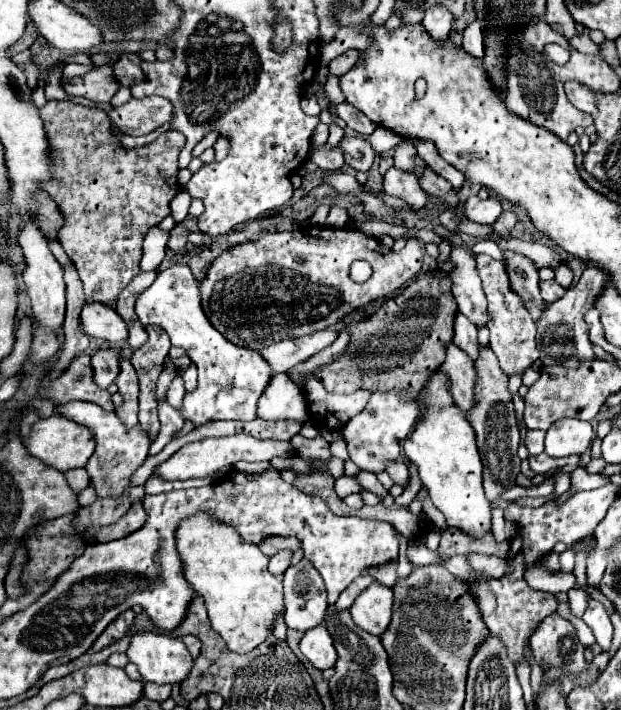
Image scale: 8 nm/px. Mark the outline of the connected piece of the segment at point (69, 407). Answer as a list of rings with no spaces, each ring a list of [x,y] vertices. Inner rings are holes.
[[[67,401],[63,405],[57,405],[55,413],[65,419],[71,419],[79,425],[85,425],[91,431],[91,435],[97,443],[97,449],[95,449],[97,453],[91,455],[91,461],[87,463],[85,469],[87,469],[87,473],[91,477],[91,485],[95,487],[99,497],[117,497],[123,491],[129,491],[131,501],[141,501],[145,497],[143,487],[129,485],[131,473],[145,461],[145,457],[149,453],[149,445],[151,445],[147,433],[139,425],[133,427],[131,431],[127,431],[125,427],[121,427],[121,421],[117,421],[113,411],[105,413],[99,405],[85,403],[85,401]]]

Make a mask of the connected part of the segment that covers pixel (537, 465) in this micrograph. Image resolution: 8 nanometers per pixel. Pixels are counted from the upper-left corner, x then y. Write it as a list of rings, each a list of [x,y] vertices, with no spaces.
[[[541,453],[541,455],[535,455],[535,457],[529,457],[529,465],[535,473],[549,473],[549,471],[555,471],[563,465],[569,465],[569,463],[579,463],[579,457],[565,457],[565,459],[553,459],[549,457],[547,453]]]

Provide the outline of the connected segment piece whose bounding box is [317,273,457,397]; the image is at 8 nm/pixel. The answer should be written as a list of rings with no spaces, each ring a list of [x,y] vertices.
[[[433,273],[419,275],[401,295],[389,299],[381,309],[375,311],[367,321],[349,325],[353,341],[349,345],[349,353],[337,365],[329,365],[317,373],[323,385],[333,393],[353,393],[355,389],[369,389],[369,391],[385,391],[385,389],[409,389],[409,397],[417,397],[429,377],[435,373],[437,365],[443,361],[445,341],[451,341],[451,327],[453,327],[453,313],[457,311],[457,303],[449,293],[449,277],[445,281],[435,279]]]

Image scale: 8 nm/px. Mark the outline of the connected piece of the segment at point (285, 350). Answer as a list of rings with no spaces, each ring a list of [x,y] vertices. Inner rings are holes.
[[[325,329],[321,333],[313,333],[309,337],[297,337],[293,341],[279,341],[277,345],[269,345],[269,349],[261,349],[263,359],[271,365],[273,373],[285,373],[291,365],[297,365],[311,355],[323,351],[325,347],[333,345],[337,339],[335,329]]]

